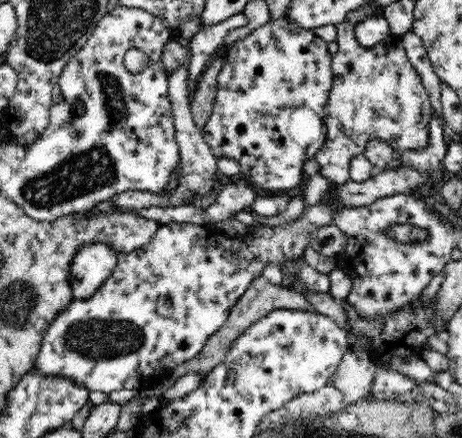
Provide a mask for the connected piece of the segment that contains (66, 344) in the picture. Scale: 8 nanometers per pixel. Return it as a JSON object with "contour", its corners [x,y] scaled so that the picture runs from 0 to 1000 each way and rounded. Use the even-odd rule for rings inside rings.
{"contour":[[[866,379],[835,393],[818,393],[788,420],[766,420],[758,411],[758,420],[749,425],[736,429],[727,425],[732,434],[727,461],[693,461],[688,470],[662,479],[658,502],[606,521],[567,516],[537,543],[494,543],[463,516],[446,521],[429,521],[416,511],[346,516],[329,553],[320,553],[307,571],[264,575],[255,584],[255,607],[225,639],[225,648],[208,658],[203,671],[195,671],[186,685],[160,680],[156,694],[147,694],[147,708],[117,726],[117,735],[104,744],[104,758],[95,758],[95,772],[87,776],[91,785],[74,840],[87,858],[147,863],[160,877],[186,886],[190,895],[212,890],[229,900],[242,890],[303,890],[307,863],[329,858],[351,863],[381,836],[411,826],[442,795],[446,776],[489,740],[502,699],[537,662],[537,648],[567,626],[580,598],[593,598],[610,612],[610,598],[619,589],[658,589],[654,584],[658,566],[671,562],[667,530],[675,530],[680,521],[688,525],[688,516],[697,511],[701,516],[723,511],[727,466],[745,466],[749,475],[801,470],[810,457],[827,457],[835,447],[879,443],[883,434],[900,438],[913,425],[922,425],[935,406],[939,402],[931,393],[905,393],[896,384]]]}

